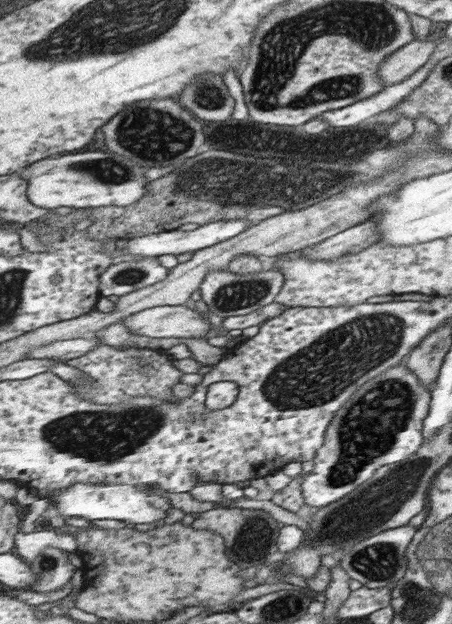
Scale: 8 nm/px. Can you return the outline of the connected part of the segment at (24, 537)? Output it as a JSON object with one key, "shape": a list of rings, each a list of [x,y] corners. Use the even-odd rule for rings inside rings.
{"shape":[[[42,529],[32,533],[20,531],[16,536],[16,553],[24,561],[32,563],[48,547],[79,554],[75,534]]]}

